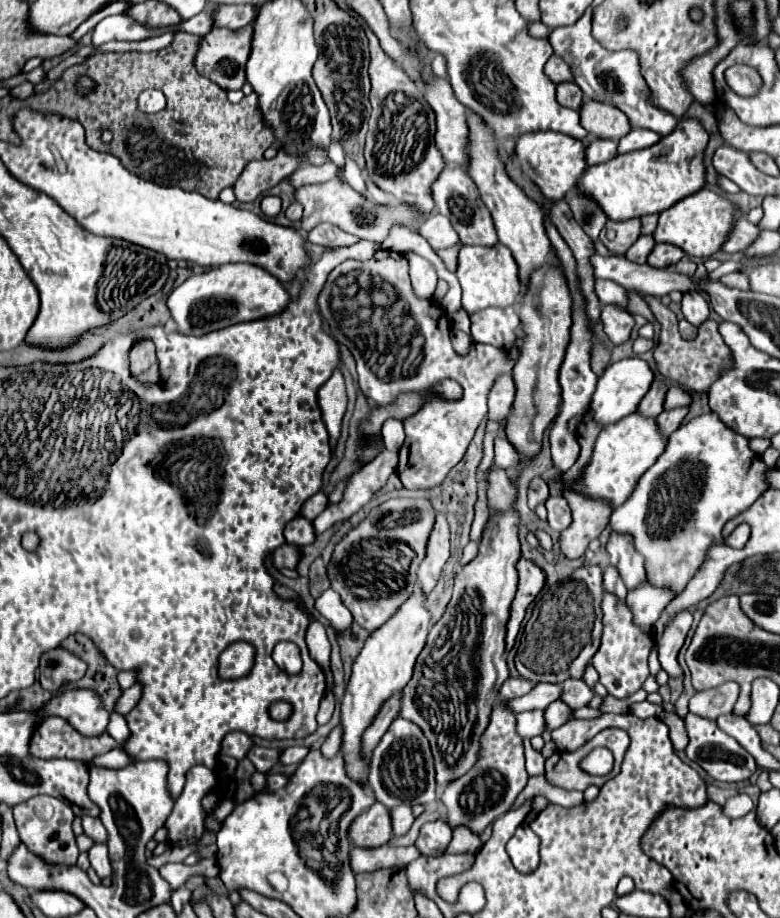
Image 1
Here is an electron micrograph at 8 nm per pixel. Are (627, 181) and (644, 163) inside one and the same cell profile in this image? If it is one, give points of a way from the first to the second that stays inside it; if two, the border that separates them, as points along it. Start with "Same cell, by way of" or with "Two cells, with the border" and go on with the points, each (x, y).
Same cell, by way of (633, 172)

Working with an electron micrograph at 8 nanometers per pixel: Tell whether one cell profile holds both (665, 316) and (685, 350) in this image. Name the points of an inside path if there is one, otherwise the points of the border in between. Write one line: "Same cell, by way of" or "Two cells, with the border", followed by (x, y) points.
Same cell, by way of (681, 344)

